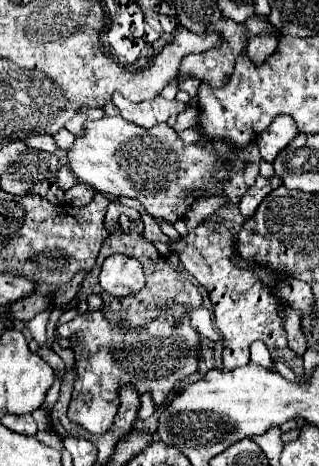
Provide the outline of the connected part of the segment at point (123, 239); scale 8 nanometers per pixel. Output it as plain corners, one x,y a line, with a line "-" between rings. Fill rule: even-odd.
117,198
111,200
111,204
107,206
107,228
111,232
109,240
105,240
105,244
101,246
101,252
99,252
99,258
97,258
97,264
93,266
93,270
87,274
79,294
75,300
85,300
89,294
97,292
103,296
103,312
109,320
113,322
121,322
121,324
133,324
133,328
137,328
137,324
147,324
149,320
153,320
153,316
157,316
157,308
169,308
169,304
185,304
187,312
199,308
203,304
201,300
201,292
199,288
195,286
195,282
183,274
183,272
177,272
173,270
173,266
157,252
157,248
147,242
143,236
141,236
141,226
127,232
127,234
121,234
117,232
113,226
119,224
119,214
135,214
133,208
125,208
-
111,254
129,254
131,258
139,260
141,266
143,266
143,272
145,272
145,288
141,292
137,292
135,296
127,296
127,298
113,298
113,296
107,296
101,286
99,286
99,272
101,272
101,266
103,266
103,260

